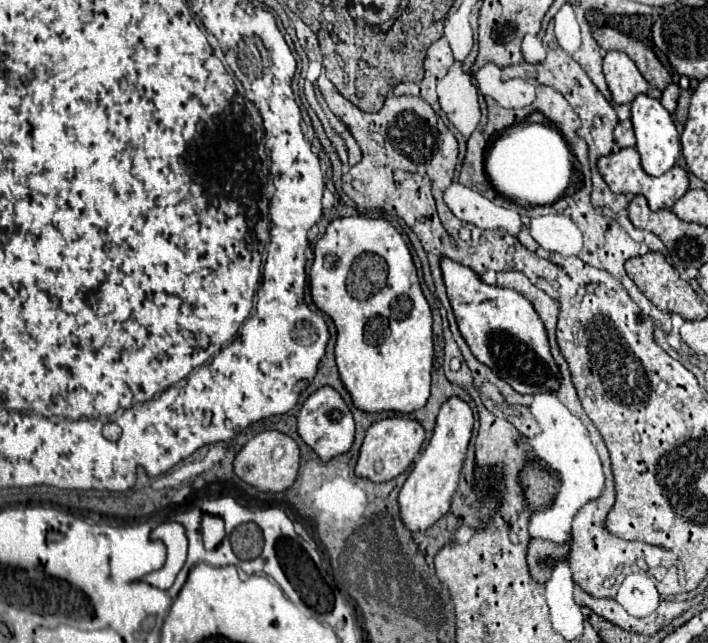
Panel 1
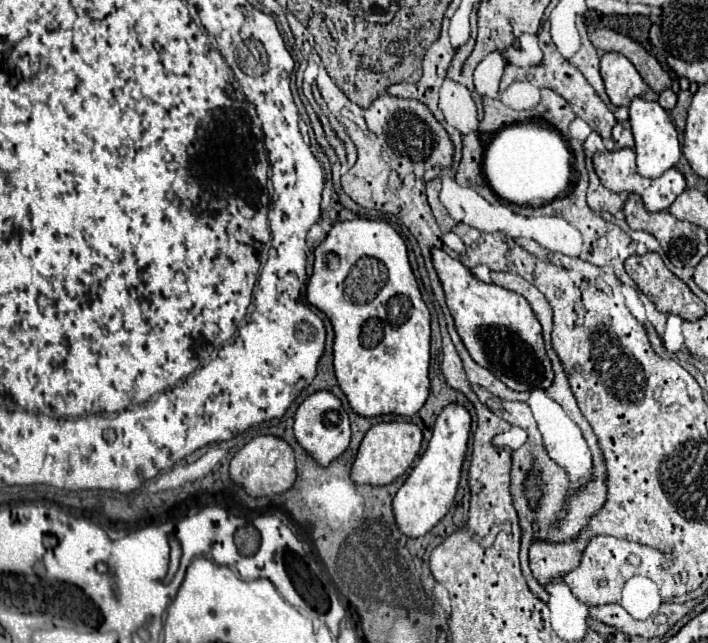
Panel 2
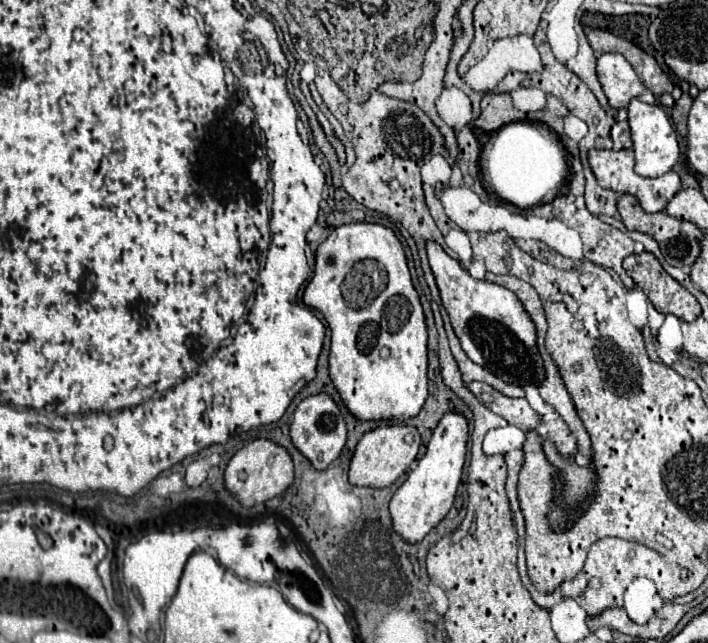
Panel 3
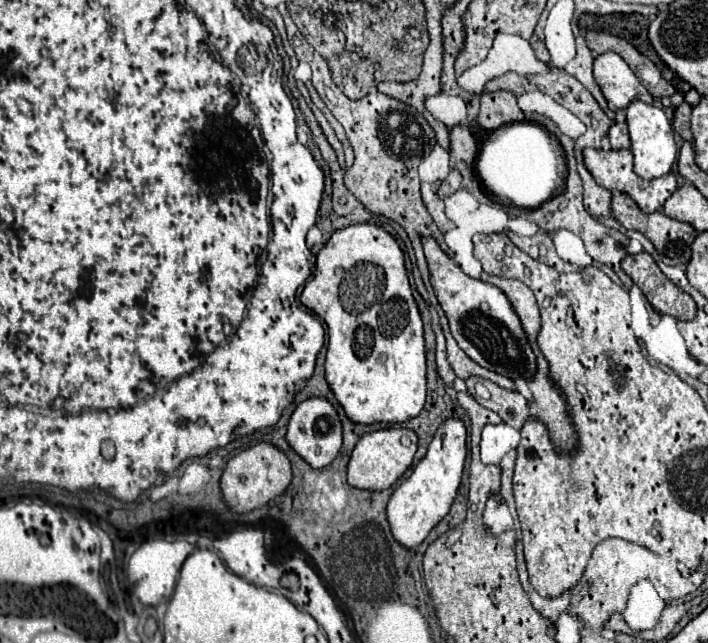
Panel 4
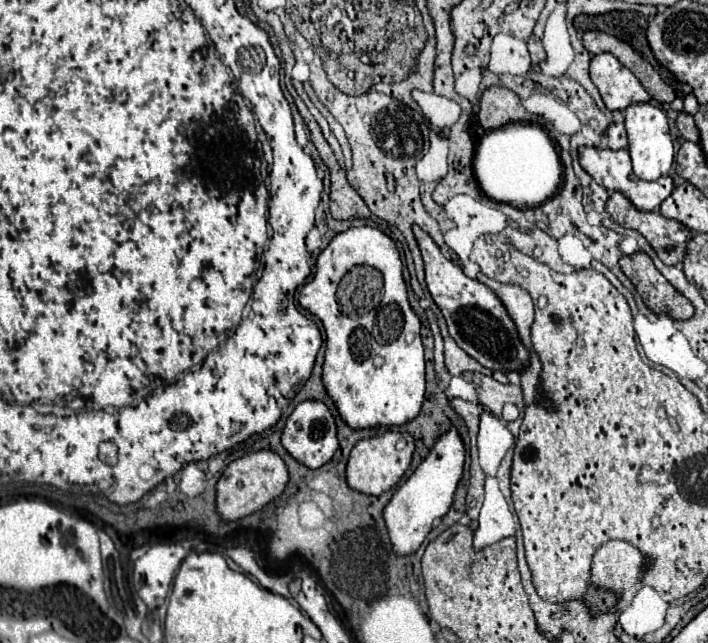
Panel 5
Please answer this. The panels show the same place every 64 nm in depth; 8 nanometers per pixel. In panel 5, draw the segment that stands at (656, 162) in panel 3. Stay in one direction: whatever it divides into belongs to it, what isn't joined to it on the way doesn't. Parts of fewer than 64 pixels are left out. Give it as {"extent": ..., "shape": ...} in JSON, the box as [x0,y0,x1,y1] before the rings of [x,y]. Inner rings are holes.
{"extent":[626,102,674,180],"shape":[[[648,102],[630,104],[626,110],[626,132],[628,132],[628,150],[634,164],[634,174],[642,180],[656,180],[666,176],[674,162],[674,142],[670,136],[670,126],[666,114]]]}

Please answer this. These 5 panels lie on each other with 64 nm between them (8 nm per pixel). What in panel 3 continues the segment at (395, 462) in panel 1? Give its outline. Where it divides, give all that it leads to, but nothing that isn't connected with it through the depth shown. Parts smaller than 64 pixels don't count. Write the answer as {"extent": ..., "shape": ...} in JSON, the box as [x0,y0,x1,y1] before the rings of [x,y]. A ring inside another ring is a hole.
{"extent":[350,424,420,488],"shape":[[[406,424],[378,426],[360,438],[350,462],[350,482],[354,486],[386,488],[408,470],[408,466],[414,462],[418,454],[418,448],[420,448],[420,432],[414,426]]]}

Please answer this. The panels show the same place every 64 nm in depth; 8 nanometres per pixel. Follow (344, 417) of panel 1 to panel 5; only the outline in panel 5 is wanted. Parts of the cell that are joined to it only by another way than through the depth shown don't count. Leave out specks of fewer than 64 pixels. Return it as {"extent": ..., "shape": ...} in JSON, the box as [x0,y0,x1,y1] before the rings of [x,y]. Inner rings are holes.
{"extent":[282,400,338,468],"shape":[[[306,400],[298,404],[294,412],[288,416],[288,422],[282,432],[282,444],[298,462],[302,462],[308,468],[320,468],[326,462],[330,462],[338,450],[336,420],[330,408],[322,400]]]}

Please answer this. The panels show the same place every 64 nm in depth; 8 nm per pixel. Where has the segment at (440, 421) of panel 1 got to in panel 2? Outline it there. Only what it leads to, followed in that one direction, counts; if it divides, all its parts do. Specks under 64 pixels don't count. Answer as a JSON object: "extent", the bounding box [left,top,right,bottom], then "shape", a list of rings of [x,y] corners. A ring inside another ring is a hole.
{"extent":[392,404,472,538],"shape":[[[448,404],[436,418],[432,438],[428,442],[426,452],[418,458],[416,466],[412,468],[410,476],[406,478],[406,482],[402,484],[402,488],[398,490],[398,494],[394,496],[394,502],[392,502],[396,522],[406,536],[412,536],[412,538],[424,536],[450,510],[454,496],[456,496],[458,482],[460,482],[462,464],[466,458],[470,424],[472,424],[470,412],[460,404]]]}

